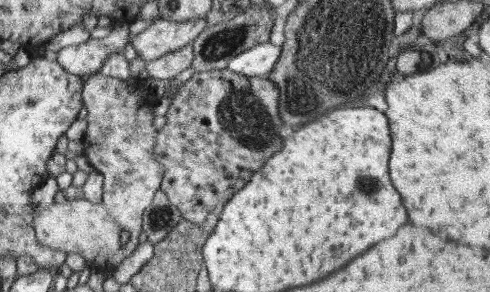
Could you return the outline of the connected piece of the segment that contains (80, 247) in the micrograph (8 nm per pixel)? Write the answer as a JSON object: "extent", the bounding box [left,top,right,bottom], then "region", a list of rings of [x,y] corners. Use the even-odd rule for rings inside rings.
{"extent":[32,73,164,269],"region":[[[96,73],[88,76],[83,83],[83,103],[87,109],[87,129],[84,137],[84,154],[88,157],[94,170],[103,175],[103,198],[100,203],[92,203],[88,199],[80,198],[74,201],[63,200],[53,203],[50,207],[38,209],[36,216],[32,217],[33,229],[37,242],[50,249],[65,251],[67,254],[77,253],[86,259],[89,266],[114,269],[120,262],[128,257],[139,244],[138,236],[143,231],[144,210],[153,202],[156,192],[161,189],[164,170],[155,158],[154,148],[157,133],[152,121],[152,107],[158,98],[147,94],[145,83],[140,81],[139,92],[130,87],[121,79]]]}

